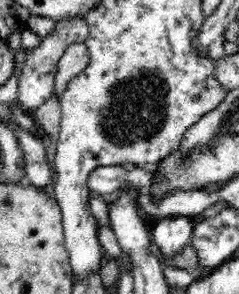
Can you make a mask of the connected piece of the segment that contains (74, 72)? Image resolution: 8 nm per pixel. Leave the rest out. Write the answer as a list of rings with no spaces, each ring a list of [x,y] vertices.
[[[71,44],[67,46],[63,58],[59,60],[59,66],[57,66],[57,78],[55,78],[55,100],[61,102],[61,96],[63,92],[67,90],[69,82],[83,74],[83,70],[89,66],[89,60],[91,60],[91,52],[85,44]]]

